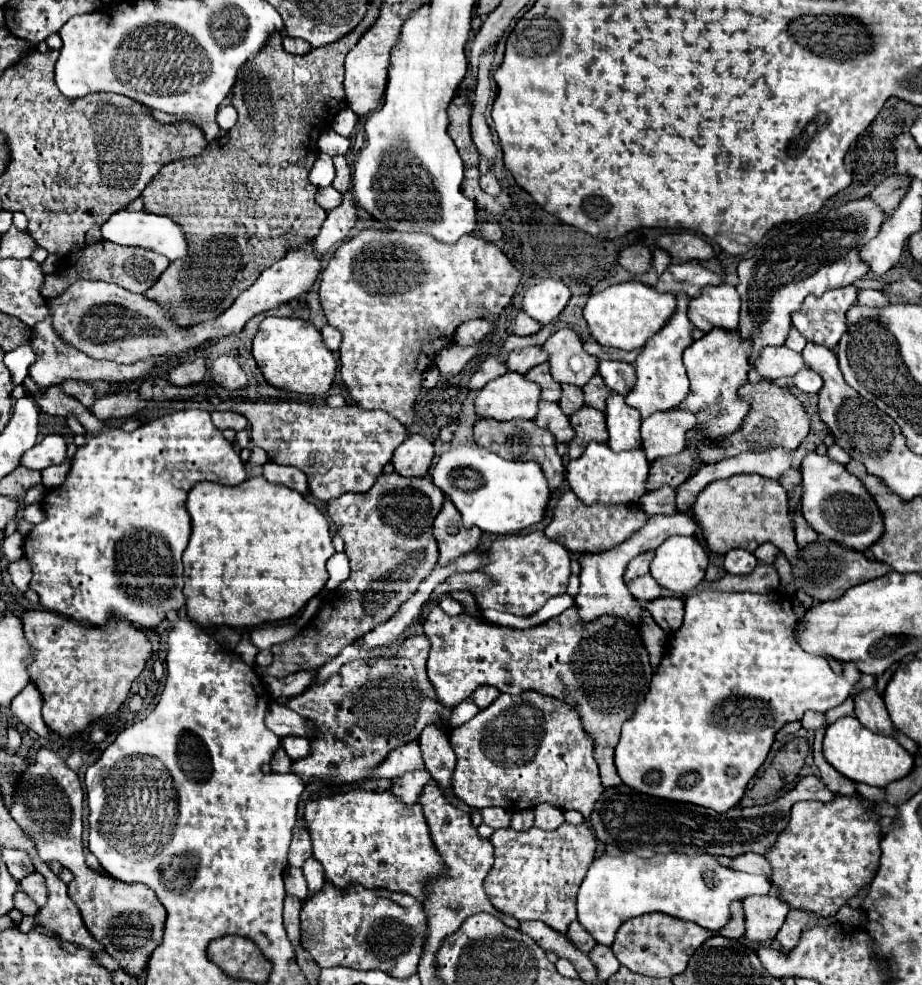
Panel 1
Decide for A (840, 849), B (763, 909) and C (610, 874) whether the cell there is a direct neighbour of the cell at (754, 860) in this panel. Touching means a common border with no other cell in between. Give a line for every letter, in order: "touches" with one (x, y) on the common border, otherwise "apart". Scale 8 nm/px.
A: touches (770, 865)
B: apart
C: touches (749, 873)

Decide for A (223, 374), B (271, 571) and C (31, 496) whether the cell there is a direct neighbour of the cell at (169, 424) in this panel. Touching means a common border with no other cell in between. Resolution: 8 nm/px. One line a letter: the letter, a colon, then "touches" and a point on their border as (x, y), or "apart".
A: apart
B: touches (190, 526)
C: touches (43, 496)

